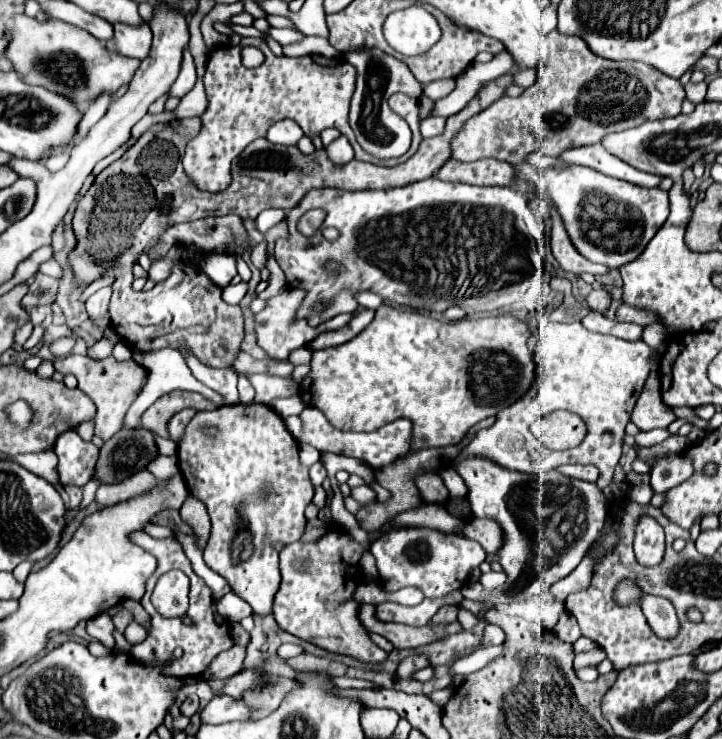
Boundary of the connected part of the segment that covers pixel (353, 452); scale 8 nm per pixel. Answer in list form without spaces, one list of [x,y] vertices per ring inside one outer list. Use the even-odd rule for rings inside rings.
[[[310,406],[310,408],[304,408],[300,412],[300,420],[302,420],[300,440],[304,444],[310,444],[310,446],[314,446],[316,450],[322,450],[322,452],[348,454],[352,458],[362,460],[364,464],[368,464],[374,470],[392,464],[400,456],[406,456],[408,448],[410,448],[412,422],[408,418],[398,418],[398,420],[394,420],[394,422],[390,422],[390,424],[386,424],[386,426],[374,430],[374,432],[346,432],[346,430],[334,428],[318,408]]]

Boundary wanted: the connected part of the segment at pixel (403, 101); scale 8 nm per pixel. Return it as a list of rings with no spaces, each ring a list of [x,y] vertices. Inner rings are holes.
[[[396,92],[396,94],[390,96],[388,104],[390,104],[390,108],[392,108],[396,114],[400,114],[400,116],[408,122],[408,126],[412,128],[412,146],[410,146],[410,150],[408,150],[404,156],[398,158],[400,162],[404,162],[404,160],[408,160],[408,158],[418,150],[418,146],[420,146],[420,142],[422,142],[422,136],[420,136],[420,130],[418,130],[418,128],[420,128],[418,100],[414,100],[414,98],[410,98],[410,96],[402,94],[402,92]]]

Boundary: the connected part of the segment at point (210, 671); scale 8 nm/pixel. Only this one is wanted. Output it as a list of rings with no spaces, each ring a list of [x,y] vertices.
[[[234,644],[230,650],[218,654],[218,656],[212,660],[212,664],[202,672],[200,678],[204,678],[204,680],[210,680],[210,678],[214,678],[214,680],[216,680],[216,678],[226,680],[226,678],[234,676],[236,672],[242,670],[244,654],[246,654],[246,648]]]

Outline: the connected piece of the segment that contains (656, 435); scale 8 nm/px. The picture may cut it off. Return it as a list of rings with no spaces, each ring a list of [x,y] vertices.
[[[656,428],[656,430],[648,430],[648,432],[638,432],[634,438],[636,438],[636,444],[640,444],[640,446],[654,446],[654,444],[664,442],[668,436],[670,436],[668,430]]]

